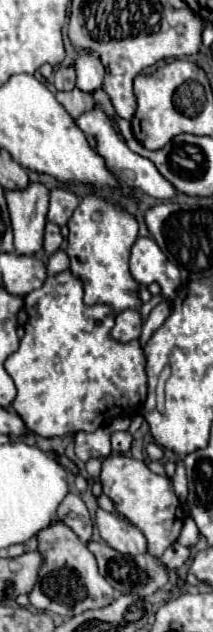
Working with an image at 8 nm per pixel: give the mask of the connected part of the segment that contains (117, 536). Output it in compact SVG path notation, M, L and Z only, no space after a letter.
M97 509L95 523L103 541L107 541L115 551L123 555L139 555L147 551L145 535L135 525L115 517L113 513Z

